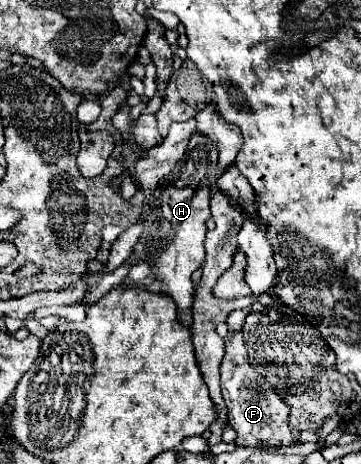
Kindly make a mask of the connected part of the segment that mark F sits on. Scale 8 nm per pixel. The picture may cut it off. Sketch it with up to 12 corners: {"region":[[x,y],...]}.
{"region":[[227,339],[221,389],[237,445],[291,445],[289,405]]}

